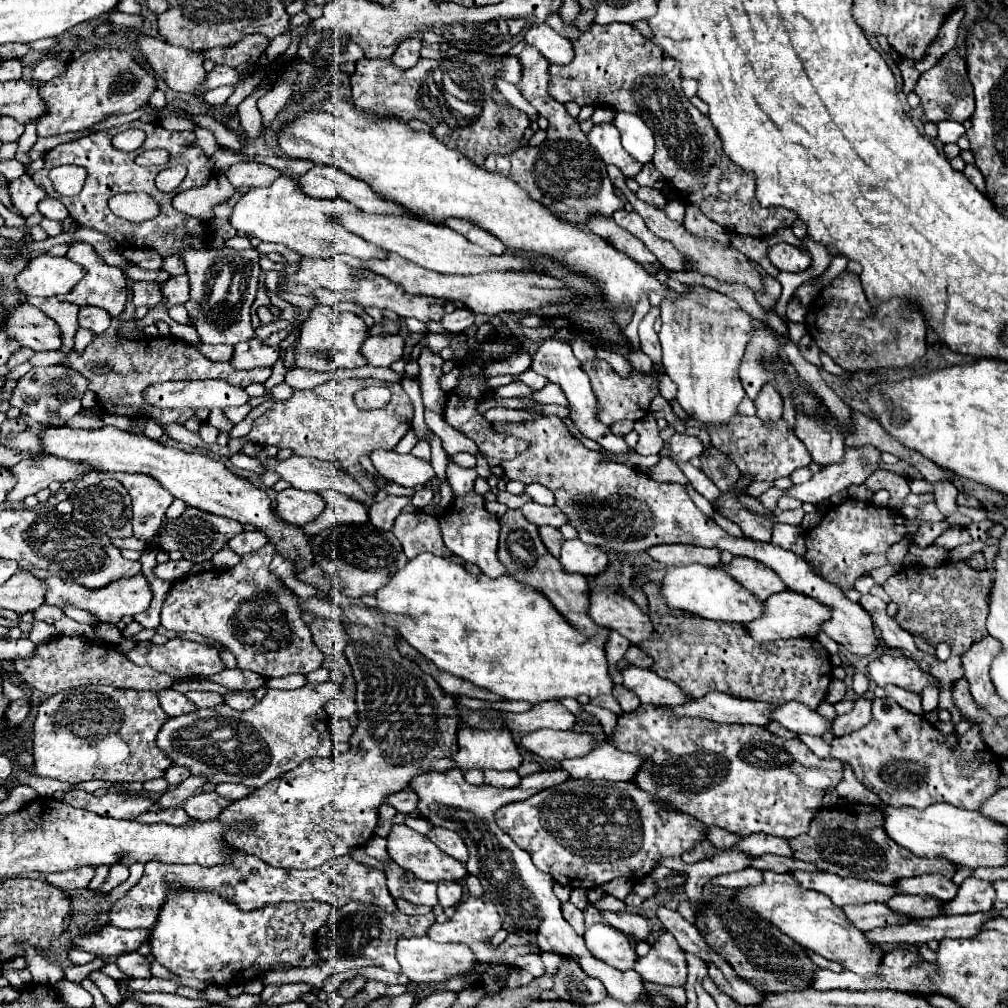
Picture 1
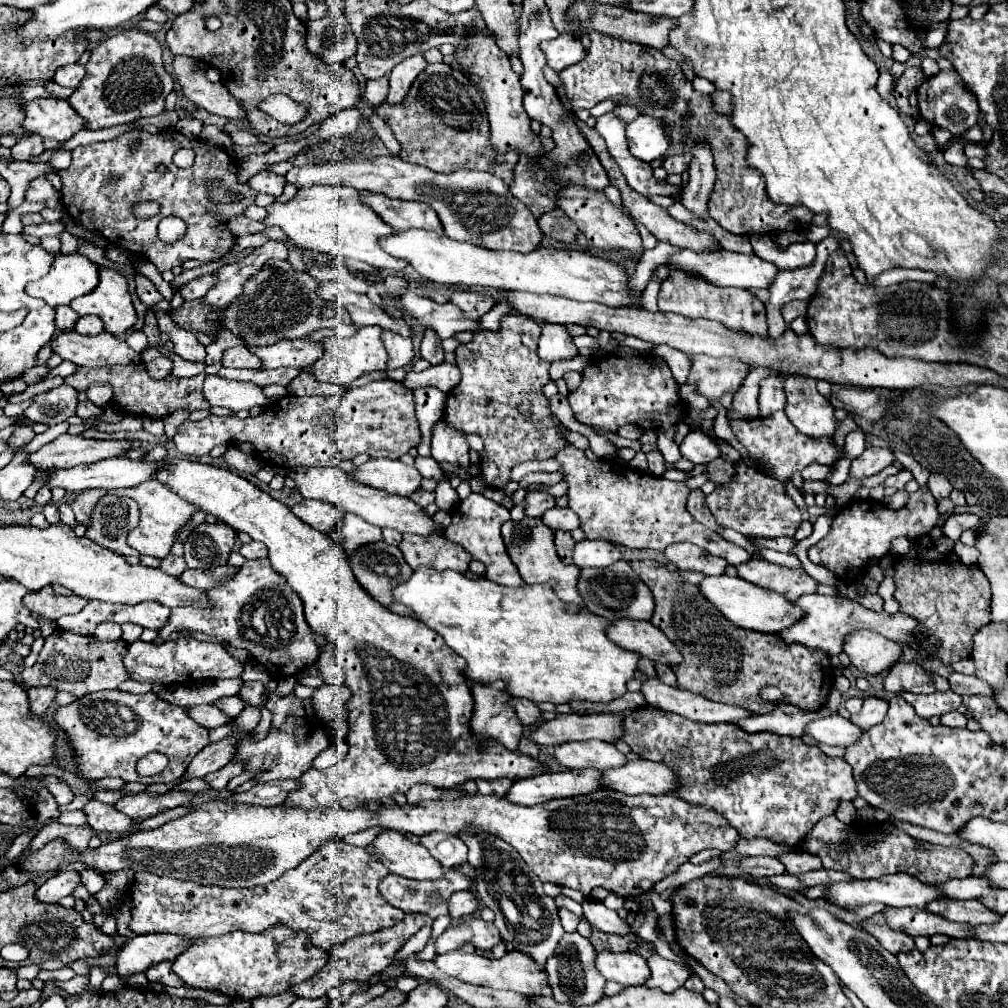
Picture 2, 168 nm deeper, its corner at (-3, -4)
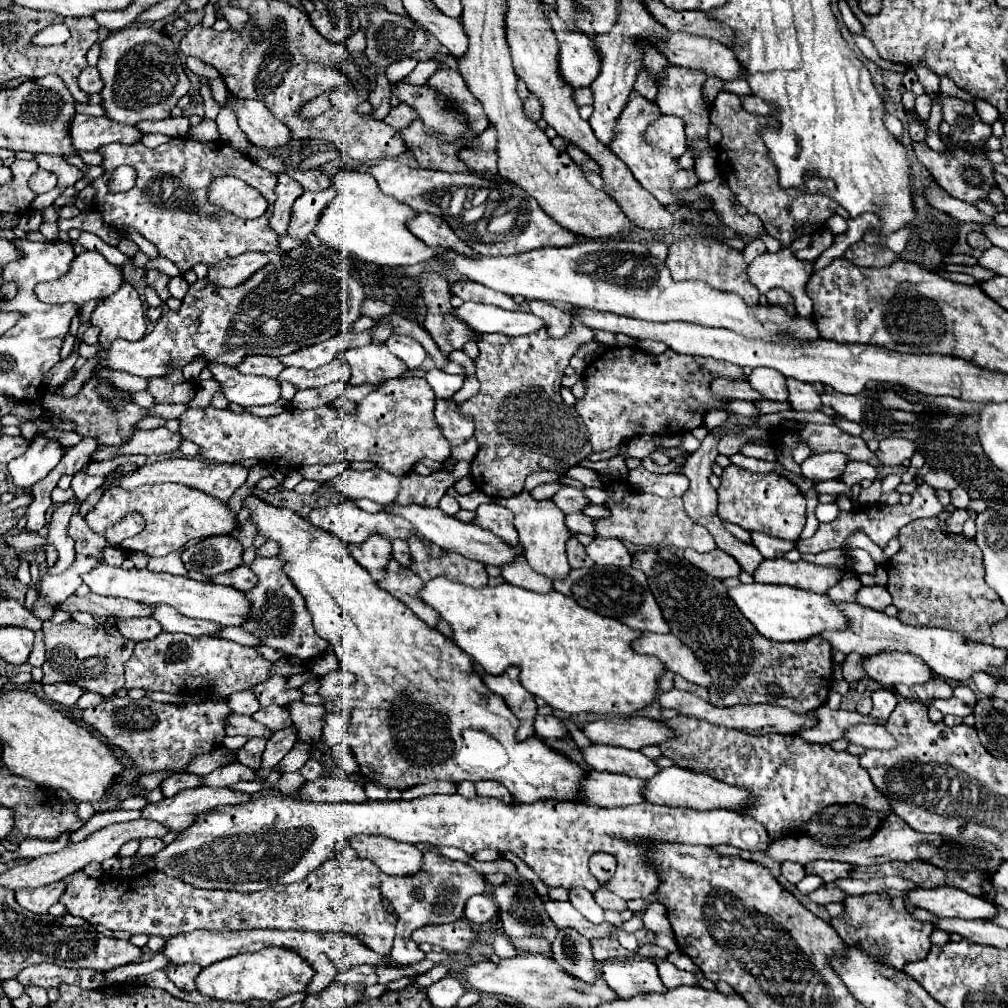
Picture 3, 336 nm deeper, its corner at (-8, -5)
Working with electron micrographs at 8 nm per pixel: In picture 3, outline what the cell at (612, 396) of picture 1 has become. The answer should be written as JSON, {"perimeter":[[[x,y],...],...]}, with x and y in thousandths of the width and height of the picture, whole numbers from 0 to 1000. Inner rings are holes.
{"perimeter":[[[632,344],[608,346],[582,364],[580,394],[570,400],[570,406],[582,422],[588,447],[612,443],[630,432],[674,432],[693,424],[703,406],[717,406],[721,400],[703,390],[703,380],[711,372],[739,378],[735,364],[719,358],[691,356],[664,346],[656,352],[644,352]]]}

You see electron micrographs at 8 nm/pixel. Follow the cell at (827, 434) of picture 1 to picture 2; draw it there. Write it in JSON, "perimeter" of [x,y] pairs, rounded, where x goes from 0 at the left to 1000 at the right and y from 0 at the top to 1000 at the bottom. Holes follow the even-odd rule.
{"perimeter":[[[778,375],[778,389],[782,395],[778,409],[796,431],[806,435],[827,431],[827,405],[815,391],[812,391],[810,377]]]}

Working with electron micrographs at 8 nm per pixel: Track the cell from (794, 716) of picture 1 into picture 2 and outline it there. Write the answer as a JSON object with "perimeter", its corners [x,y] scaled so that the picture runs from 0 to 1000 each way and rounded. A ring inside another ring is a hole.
{"perimeter":[[[833,708],[812,712],[802,718],[802,728],[808,730],[815,738],[825,740],[843,740],[845,736],[851,736],[857,728],[857,724],[849,718],[845,718],[841,712],[835,712]]]}

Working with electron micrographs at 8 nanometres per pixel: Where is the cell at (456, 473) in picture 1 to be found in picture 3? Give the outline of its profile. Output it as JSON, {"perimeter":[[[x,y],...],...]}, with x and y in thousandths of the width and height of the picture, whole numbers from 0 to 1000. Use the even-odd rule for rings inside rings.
{"perimeter":[[[434,396],[432,402],[432,416],[438,424],[438,430],[447,439],[447,445],[463,439],[469,434],[469,418],[465,412],[455,408],[455,402],[447,396]]]}

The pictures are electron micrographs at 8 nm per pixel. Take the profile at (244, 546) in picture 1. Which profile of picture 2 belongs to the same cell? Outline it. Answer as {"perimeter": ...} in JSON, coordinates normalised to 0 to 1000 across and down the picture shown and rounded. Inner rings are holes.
{"perimeter":[[[248,538],[248,540],[242,540],[238,544],[238,550],[244,554],[244,556],[252,556],[252,554],[264,554],[266,552],[266,546],[262,540],[258,538]]]}

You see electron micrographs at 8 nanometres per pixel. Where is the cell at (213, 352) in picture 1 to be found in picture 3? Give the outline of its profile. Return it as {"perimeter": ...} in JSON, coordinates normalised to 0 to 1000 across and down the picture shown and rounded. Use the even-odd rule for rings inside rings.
{"perimeter":[[[245,352],[239,362],[235,362],[237,370],[243,372],[261,372],[261,374],[275,374],[281,366],[281,360],[273,354],[259,354],[259,352]]]}

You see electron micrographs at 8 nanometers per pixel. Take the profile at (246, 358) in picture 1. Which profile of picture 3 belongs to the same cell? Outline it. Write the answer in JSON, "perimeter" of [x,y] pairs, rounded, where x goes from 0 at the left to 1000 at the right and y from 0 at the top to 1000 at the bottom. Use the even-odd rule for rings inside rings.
{"perimeter":[[[360,328],[360,330],[336,330],[326,338],[309,342],[309,344],[301,344],[299,348],[287,350],[283,354],[279,354],[281,362],[291,362],[291,364],[299,364],[299,366],[314,366],[322,360],[326,360],[332,352],[336,352],[340,346],[346,344],[358,344],[368,340],[368,328]]]}

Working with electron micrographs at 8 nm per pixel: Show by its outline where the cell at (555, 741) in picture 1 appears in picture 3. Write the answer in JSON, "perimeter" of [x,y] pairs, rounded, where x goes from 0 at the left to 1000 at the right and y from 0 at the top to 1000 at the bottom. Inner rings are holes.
{"perimeter":[[[588,737],[582,741],[576,741],[576,749],[580,759],[590,765],[616,767],[616,769],[634,771],[634,773],[644,773],[654,765],[654,761],[638,747],[626,745],[620,741],[600,741],[600,739]]]}

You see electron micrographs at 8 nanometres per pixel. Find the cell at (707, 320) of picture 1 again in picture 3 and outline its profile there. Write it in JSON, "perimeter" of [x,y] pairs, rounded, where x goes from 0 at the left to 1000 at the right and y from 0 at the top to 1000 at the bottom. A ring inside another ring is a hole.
{"perimeter":[[[676,237],[676,239],[672,239],[672,241],[668,241],[664,245],[664,253],[662,253],[660,263],[664,265],[666,275],[670,279],[695,277],[697,281],[705,283],[707,287],[735,293],[737,299],[743,305],[747,305],[747,303],[751,305],[753,303],[753,289],[751,289],[751,285],[747,285],[741,279],[741,273],[737,269],[739,267],[739,259],[737,259],[735,251],[725,249],[721,243],[717,243],[711,237]]]}

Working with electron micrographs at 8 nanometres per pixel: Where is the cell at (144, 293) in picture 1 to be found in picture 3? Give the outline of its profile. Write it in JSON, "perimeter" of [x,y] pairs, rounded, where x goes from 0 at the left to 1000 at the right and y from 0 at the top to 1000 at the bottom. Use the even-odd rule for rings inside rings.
{"perimeter":[[[150,267],[150,269],[146,269],[144,277],[146,277],[146,283],[148,283],[150,287],[154,287],[154,291],[160,295],[160,299],[166,299],[166,297],[170,295],[170,291],[168,291],[168,287],[166,287],[168,275],[166,275],[164,271],[160,271],[160,269],[156,269],[156,267]]]}

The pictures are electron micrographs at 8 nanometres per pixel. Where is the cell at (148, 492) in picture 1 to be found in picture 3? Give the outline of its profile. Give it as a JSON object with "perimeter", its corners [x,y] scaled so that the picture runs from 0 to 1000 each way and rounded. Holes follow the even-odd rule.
{"perimeter":[[[176,479],[144,481],[144,483],[136,483],[134,487],[108,483],[96,497],[96,503],[88,507],[84,517],[94,529],[104,531],[104,527],[110,521],[118,519],[122,513],[130,509],[142,511],[144,525],[138,531],[124,535],[118,543],[124,547],[144,547],[148,553],[164,553],[180,545],[189,535],[199,535],[199,533],[209,533],[209,531],[227,531],[233,525],[233,511],[225,505],[223,499],[219,499],[217,495],[211,495],[209,491],[203,491],[199,487],[193,487],[189,483],[176,481]]]}

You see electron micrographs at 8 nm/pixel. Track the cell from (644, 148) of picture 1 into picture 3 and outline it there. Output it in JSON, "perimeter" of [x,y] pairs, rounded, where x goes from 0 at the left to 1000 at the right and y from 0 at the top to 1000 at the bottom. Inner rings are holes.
{"perimeter":[[[654,116],[648,124],[642,126],[640,138],[644,140],[644,144],[664,152],[670,158],[682,150],[680,128],[674,116]]]}

